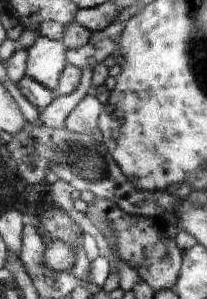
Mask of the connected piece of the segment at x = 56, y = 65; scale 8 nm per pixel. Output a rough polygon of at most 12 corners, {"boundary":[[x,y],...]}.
{"boundary":[[39,36],[27,49],[26,76],[56,93],[68,63],[62,40]]}

